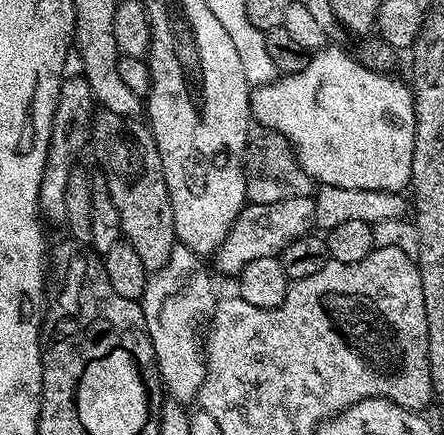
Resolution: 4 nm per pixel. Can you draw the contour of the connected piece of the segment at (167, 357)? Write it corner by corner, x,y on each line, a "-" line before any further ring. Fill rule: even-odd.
175,243
166,265
147,279
140,301
148,338
152,338
152,350
156,354
158,374
162,377
162,387
169,399
179,400
184,405
189,405
197,397
202,383
206,381
204,344
200,339
198,323
202,319
203,323
216,307
211,269
202,264
205,264
203,257
188,250
188,246

